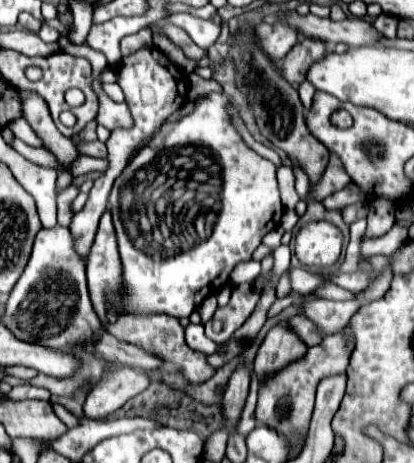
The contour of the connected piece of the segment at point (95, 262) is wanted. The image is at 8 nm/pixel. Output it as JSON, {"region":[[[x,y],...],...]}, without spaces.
{"region":[[[105,212],[99,222],[99,230],[87,258],[87,282],[91,302],[95,312],[101,320],[105,320],[105,298],[107,298],[107,284],[109,290],[115,290],[121,284],[121,266],[119,266],[119,252],[115,230],[111,222],[111,212]]]}

